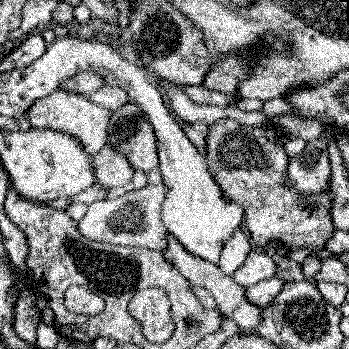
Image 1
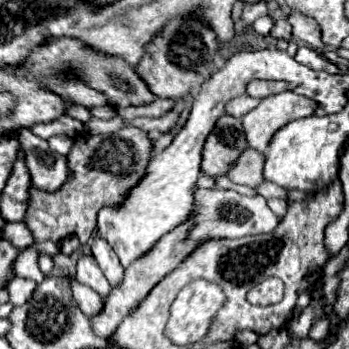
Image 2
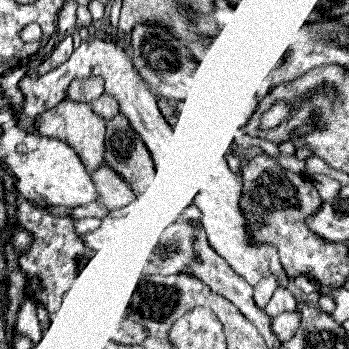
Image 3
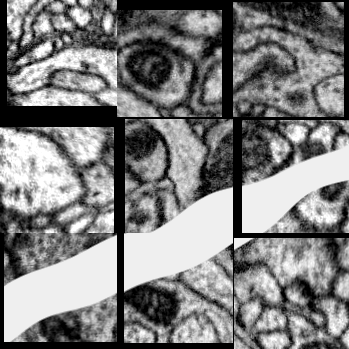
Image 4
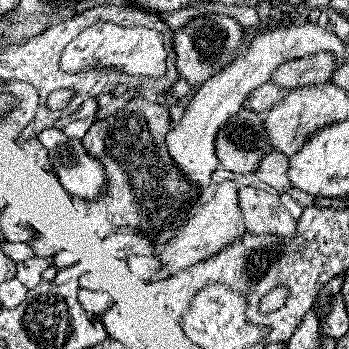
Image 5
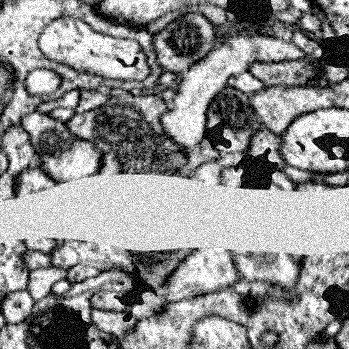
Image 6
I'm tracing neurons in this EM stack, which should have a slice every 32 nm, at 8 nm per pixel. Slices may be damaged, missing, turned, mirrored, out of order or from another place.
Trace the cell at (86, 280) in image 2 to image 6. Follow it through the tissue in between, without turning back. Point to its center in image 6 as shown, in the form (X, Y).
(105, 300)

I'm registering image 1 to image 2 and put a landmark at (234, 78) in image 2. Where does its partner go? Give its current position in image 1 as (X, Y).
(112, 70)

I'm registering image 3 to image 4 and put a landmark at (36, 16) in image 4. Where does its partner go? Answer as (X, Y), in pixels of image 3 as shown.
(63, 11)

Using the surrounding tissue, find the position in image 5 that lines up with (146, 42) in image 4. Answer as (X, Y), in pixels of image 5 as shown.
(206, 11)

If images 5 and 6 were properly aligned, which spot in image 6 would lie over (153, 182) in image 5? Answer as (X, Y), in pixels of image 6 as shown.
(140, 154)

